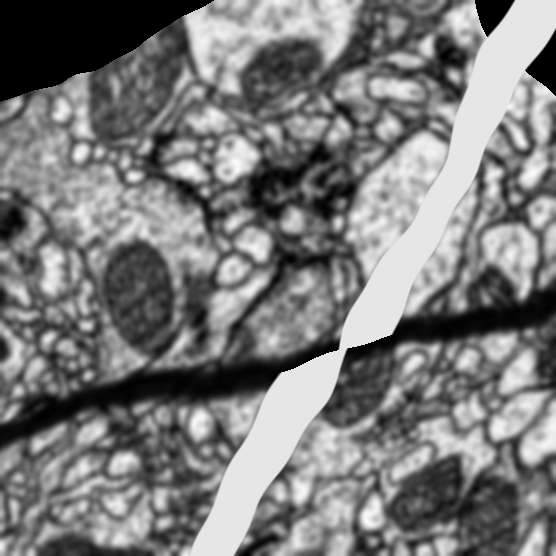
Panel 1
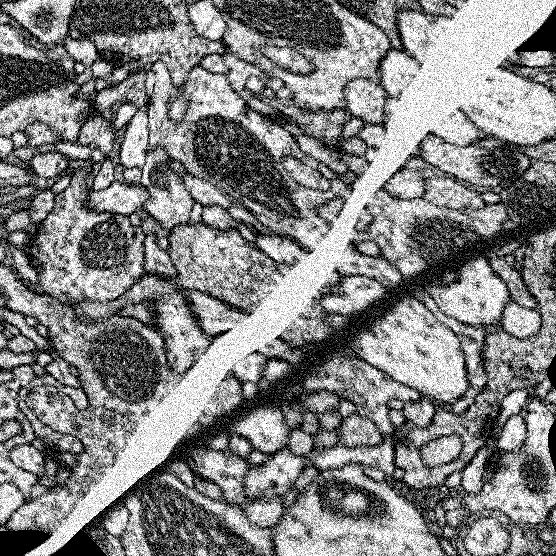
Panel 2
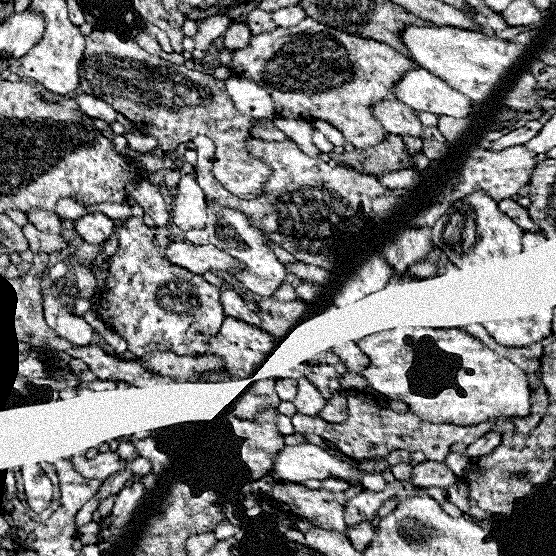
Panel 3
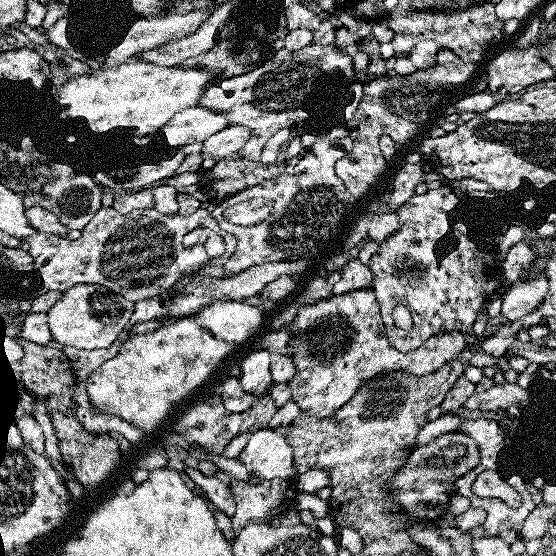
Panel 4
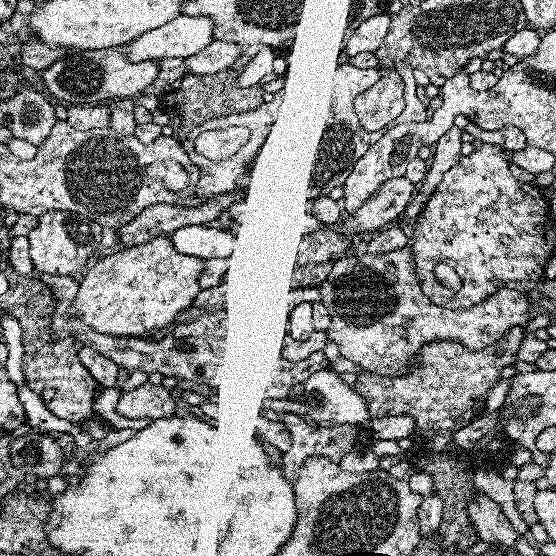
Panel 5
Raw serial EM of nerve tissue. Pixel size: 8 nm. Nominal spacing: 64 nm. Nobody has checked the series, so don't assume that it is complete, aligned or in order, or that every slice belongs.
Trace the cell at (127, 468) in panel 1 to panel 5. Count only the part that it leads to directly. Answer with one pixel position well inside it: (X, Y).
(537, 161)

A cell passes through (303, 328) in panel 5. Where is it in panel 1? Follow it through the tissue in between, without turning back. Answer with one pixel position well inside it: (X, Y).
(259, 244)

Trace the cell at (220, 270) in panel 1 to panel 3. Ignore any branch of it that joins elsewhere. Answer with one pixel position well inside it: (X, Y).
(284, 390)

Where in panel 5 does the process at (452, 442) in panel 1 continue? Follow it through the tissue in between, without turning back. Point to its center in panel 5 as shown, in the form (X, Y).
(274, 6)

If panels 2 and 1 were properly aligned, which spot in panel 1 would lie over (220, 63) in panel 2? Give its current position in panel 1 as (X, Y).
(367, 470)

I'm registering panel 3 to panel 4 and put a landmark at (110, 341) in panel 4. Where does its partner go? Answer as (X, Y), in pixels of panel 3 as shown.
(491, 334)

